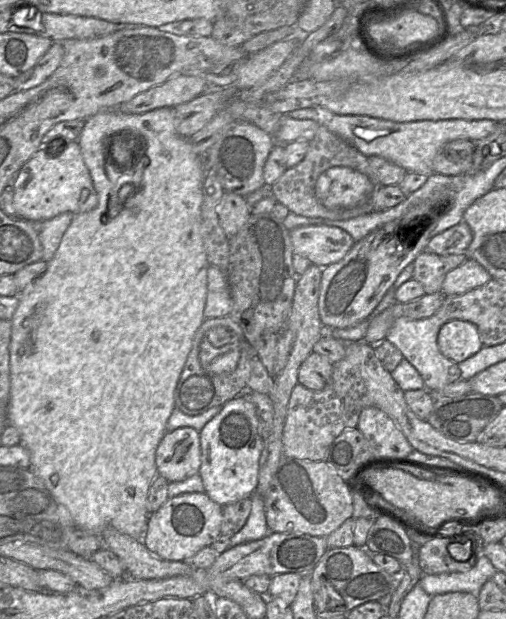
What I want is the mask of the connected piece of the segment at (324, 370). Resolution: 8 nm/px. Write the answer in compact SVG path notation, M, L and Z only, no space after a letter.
M312 352L301 364L298 382L307 389L321 391L331 382L333 364L324 356Z

